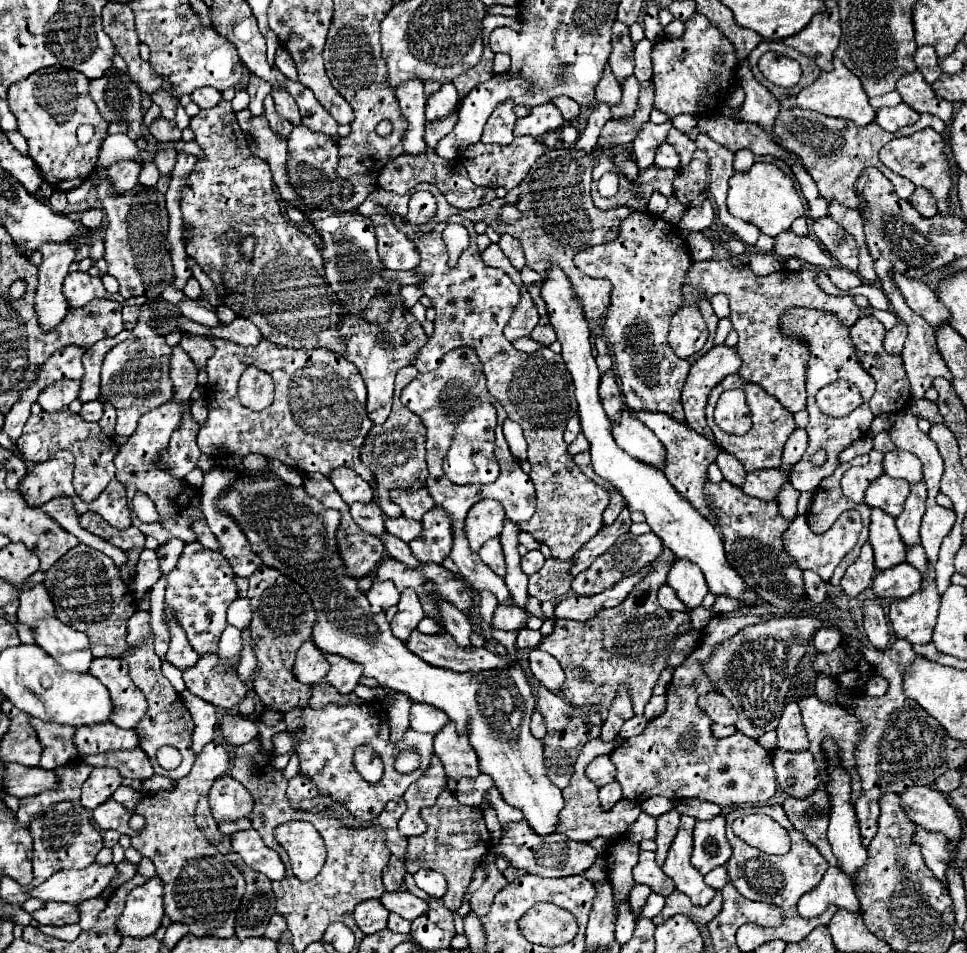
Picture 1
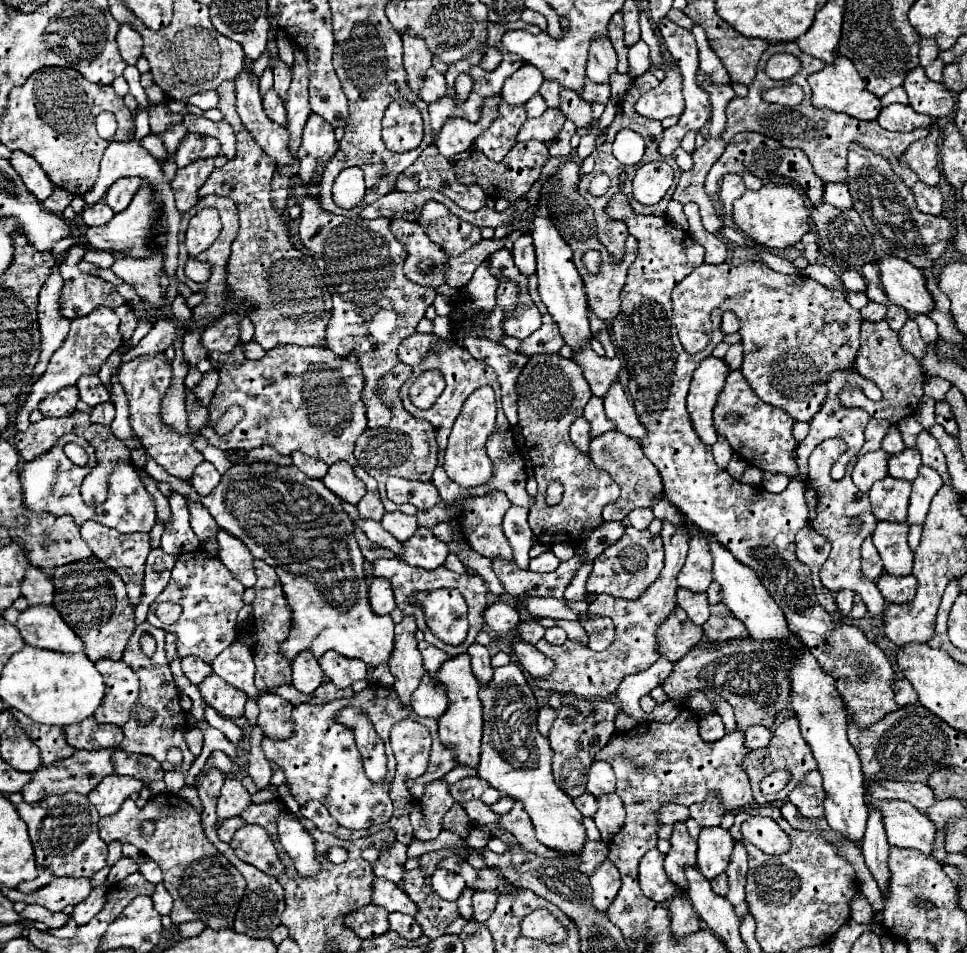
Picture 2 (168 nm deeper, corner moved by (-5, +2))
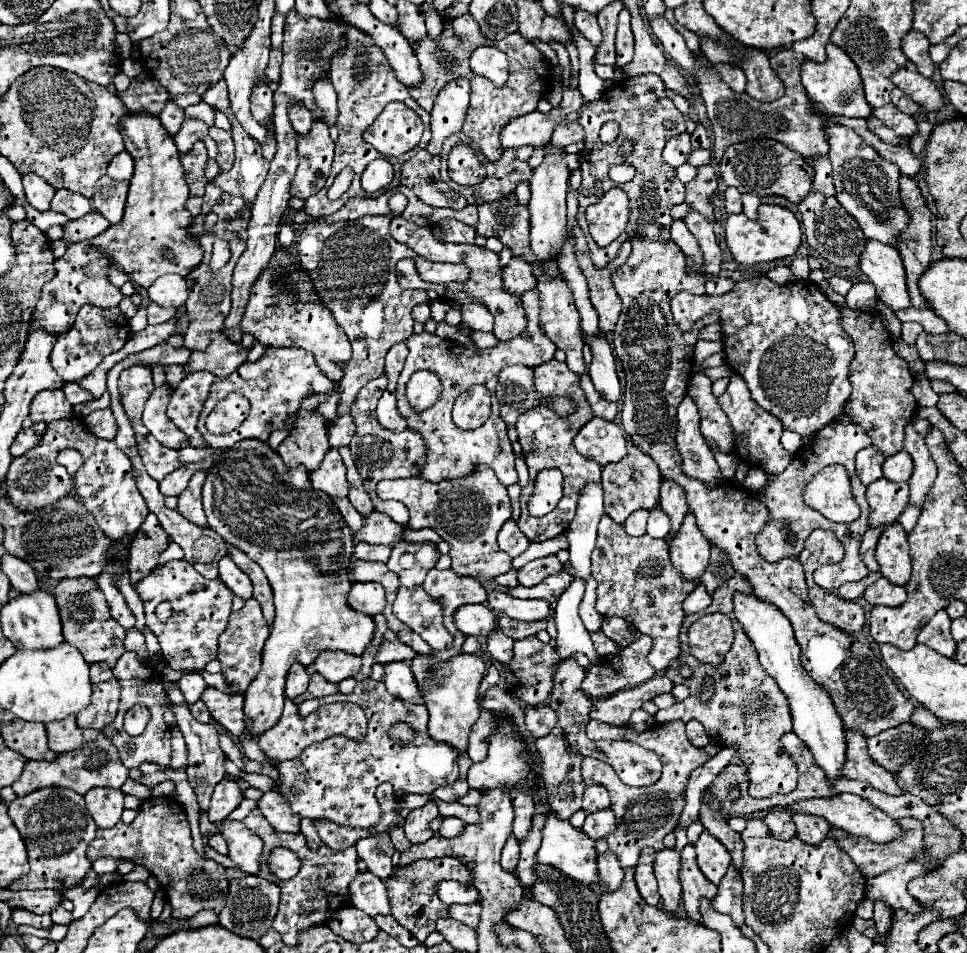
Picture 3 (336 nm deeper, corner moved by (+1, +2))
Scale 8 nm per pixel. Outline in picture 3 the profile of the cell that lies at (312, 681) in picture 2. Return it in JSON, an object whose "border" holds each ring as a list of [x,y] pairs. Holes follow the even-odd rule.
{"border":[[[294,664],[286,676],[286,688],[284,688],[284,696],[286,698],[296,698],[300,694],[306,692],[306,686],[308,686],[308,674],[306,674],[306,668],[304,666],[298,666]]]}

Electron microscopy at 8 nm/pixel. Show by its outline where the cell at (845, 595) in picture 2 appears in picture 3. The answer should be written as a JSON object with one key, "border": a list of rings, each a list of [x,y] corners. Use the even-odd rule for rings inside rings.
{"border":[[[870,572],[870,574],[868,574],[864,580],[860,580],[860,582],[844,584],[844,586],[838,588],[838,596],[844,598],[844,600],[856,600],[856,598],[860,598],[860,596],[864,594],[864,590],[866,590],[872,582],[876,582],[880,576],[882,576],[880,572],[874,572],[874,574]]]}

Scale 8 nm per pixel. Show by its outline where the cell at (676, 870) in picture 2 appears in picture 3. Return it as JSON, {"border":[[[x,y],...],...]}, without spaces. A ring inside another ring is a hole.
{"border":[[[688,844],[682,850],[682,868],[680,868],[680,882],[682,882],[682,902],[686,914],[702,924],[702,916],[698,912],[700,898],[712,900],[716,896],[716,886],[712,882],[706,882],[704,874],[698,870],[698,864],[694,862],[694,846]]]}

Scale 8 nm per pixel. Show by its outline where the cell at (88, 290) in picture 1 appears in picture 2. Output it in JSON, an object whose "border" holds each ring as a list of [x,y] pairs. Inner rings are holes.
{"border":[[[72,246],[60,264],[60,274],[64,278],[62,314],[70,320],[90,314],[96,306],[114,308],[126,302],[110,282],[78,270],[84,252],[82,246]]]}

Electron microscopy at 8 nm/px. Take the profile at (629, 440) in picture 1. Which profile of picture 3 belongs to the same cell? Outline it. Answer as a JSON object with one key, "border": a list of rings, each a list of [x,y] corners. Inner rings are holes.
{"border":[[[582,334],[582,340],[590,346],[592,350],[592,368],[588,370],[594,388],[598,394],[610,402],[616,402],[620,398],[620,382],[616,376],[614,368],[614,356],[610,350],[610,344],[604,334],[588,336]]]}

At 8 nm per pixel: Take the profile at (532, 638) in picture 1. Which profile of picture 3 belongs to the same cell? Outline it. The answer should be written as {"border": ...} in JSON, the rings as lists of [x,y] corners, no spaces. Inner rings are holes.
{"border":[[[506,614],[498,616],[498,628],[512,640],[524,640],[528,636],[534,636],[540,630],[546,630],[546,620],[536,620],[536,622],[518,622],[508,618]]]}

